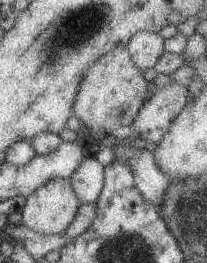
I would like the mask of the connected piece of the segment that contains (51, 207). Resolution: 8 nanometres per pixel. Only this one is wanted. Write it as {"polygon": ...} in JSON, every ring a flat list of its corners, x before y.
{"polygon":[[50,179,42,185,38,185,34,191,30,191,26,195,24,205,21,210,22,224,36,233,44,235,56,234,60,235,62,229,70,225,70,221,74,219,77,214,77,207,79,206,78,198,74,193,71,185,71,179]]}

